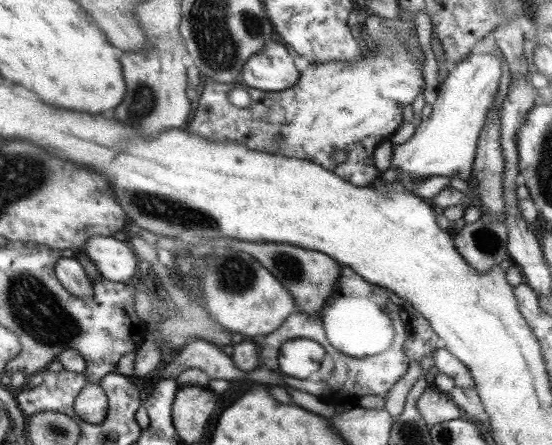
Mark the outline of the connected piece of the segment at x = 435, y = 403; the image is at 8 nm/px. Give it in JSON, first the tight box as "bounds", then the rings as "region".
{"bounds":[415,386,465,427],"region":[[[432,386],[427,387],[418,397],[415,407],[430,427],[440,421],[465,418],[465,413],[445,392],[439,392]]]}

